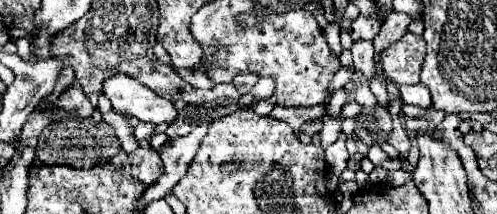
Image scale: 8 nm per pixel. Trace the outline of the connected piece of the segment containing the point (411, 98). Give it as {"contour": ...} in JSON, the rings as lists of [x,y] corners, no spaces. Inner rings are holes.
{"contour":[[[415,83],[415,85],[401,85],[399,87],[403,103],[413,103],[419,105],[423,109],[431,107],[431,97],[429,97],[429,89],[425,89],[425,85]]]}

